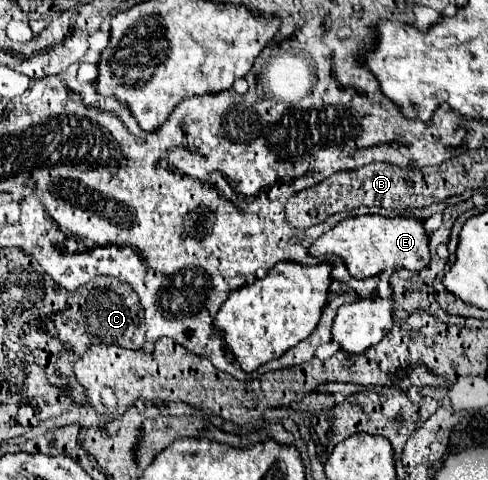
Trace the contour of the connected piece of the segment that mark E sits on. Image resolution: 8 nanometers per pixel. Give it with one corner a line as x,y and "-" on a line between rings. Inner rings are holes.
355,216
341,220
335,228
319,236
309,246
311,256
325,256
333,254
339,256
349,274
353,278
369,278
377,276
387,268
407,268
407,270
421,270
429,264
429,238
423,230
421,220
415,218
385,218
385,216

